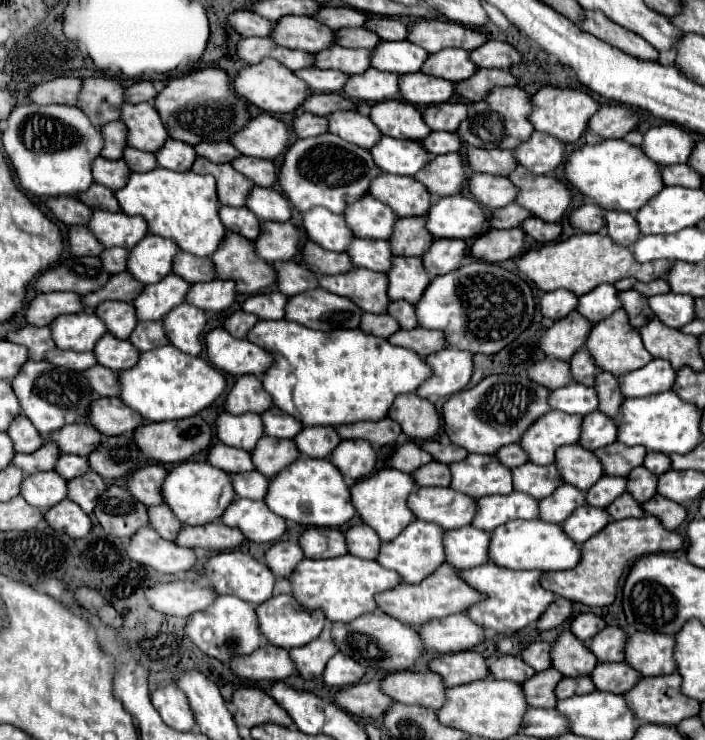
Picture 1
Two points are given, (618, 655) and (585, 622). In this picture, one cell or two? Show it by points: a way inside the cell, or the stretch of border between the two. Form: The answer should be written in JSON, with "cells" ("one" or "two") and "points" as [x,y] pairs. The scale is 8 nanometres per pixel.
{"cells":"two","points":[[587,645],[589,644],[589,641],[591,641],[591,639],[597,633],[599,633],[599,631],[602,631],[606,626]]}

